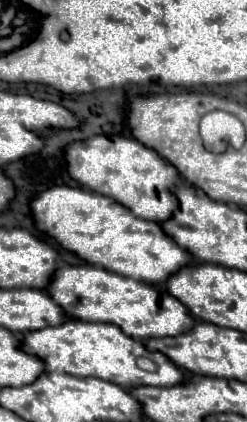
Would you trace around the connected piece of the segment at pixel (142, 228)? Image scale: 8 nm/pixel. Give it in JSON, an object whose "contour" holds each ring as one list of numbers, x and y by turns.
{"contour":[[62,185,38,193,30,207,40,231,54,237,64,249,76,253,84,261,112,273,150,285,164,285,170,275,192,261,192,253,166,235,158,223,136,217,130,209,110,197]]}

